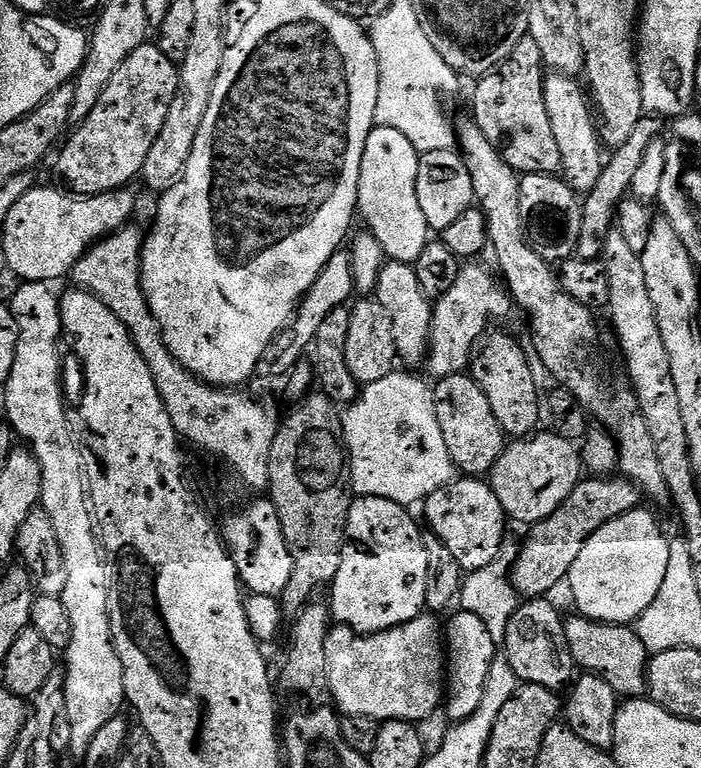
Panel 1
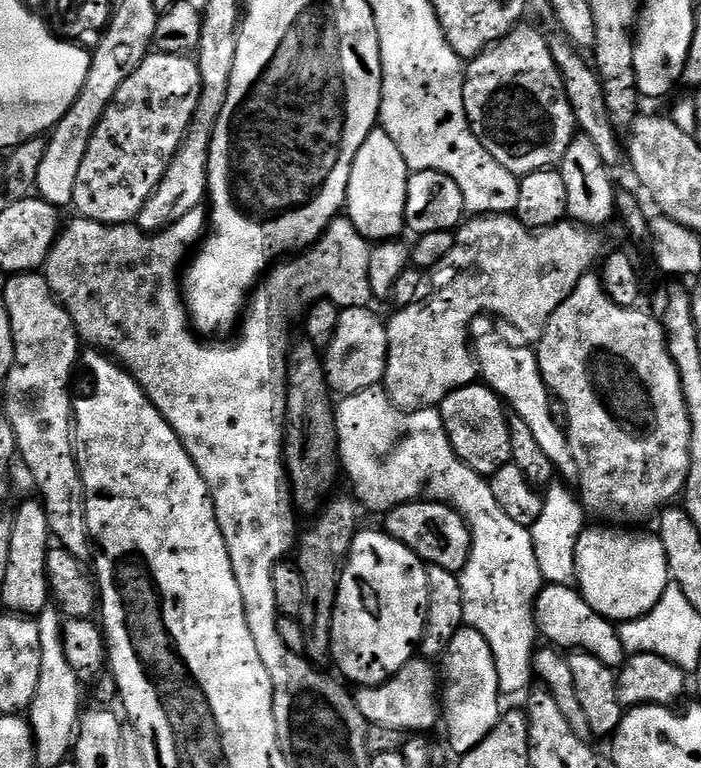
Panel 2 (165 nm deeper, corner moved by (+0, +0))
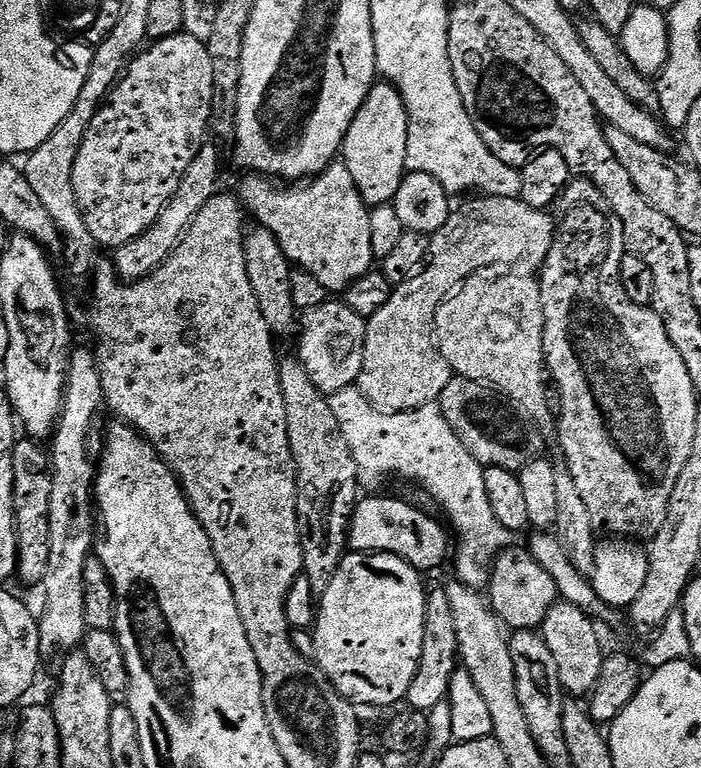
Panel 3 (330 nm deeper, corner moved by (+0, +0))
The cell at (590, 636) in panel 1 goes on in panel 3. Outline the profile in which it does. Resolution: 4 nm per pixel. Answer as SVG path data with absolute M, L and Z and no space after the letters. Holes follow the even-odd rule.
M513 546L496 557L496 563L490 569L486 596L501 625L517 632L539 629L546 614L558 603L554 578L538 566L531 551L524 549L523 552L519 546Z

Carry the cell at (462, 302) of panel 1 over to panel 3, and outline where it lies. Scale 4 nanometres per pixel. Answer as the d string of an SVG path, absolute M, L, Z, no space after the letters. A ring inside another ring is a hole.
M481 195L478 200L472 200L469 204L464 204L455 209L452 215L448 217L446 226L442 226L442 230L431 233L430 250L428 251L428 263L421 268L420 272L414 278L410 278L406 282L395 285L392 289L392 297L390 302L386 302L386 306L382 306L382 310L378 310L378 314L367 317L368 329L366 330L366 346L364 347L364 357L362 358L362 374L358 381L358 387L363 396L365 396L373 406L379 408L382 412L412 412L415 408L421 408L427 404L435 404L440 399L442 390L446 390L446 386L453 380L454 373L452 367L446 362L446 358L442 358L440 349L436 346L434 339L434 325L436 322L436 309L440 307L442 301L448 299L461 284L465 283L469 278L475 277L483 268L492 268L495 264L516 264L519 260L536 260L542 262L550 254L550 246L552 240L556 236L558 227L555 219L548 217L549 213L542 208L531 208L526 206L526 202L516 196L488 196Z

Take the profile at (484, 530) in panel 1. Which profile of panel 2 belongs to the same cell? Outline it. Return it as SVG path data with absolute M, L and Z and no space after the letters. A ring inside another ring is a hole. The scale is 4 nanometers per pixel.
M423 498L409 500L406 504L389 508L383 520L383 531L395 537L410 550L417 552L425 565L459 574L470 558L472 532L468 529L463 516L450 504L441 504L439 500Z

